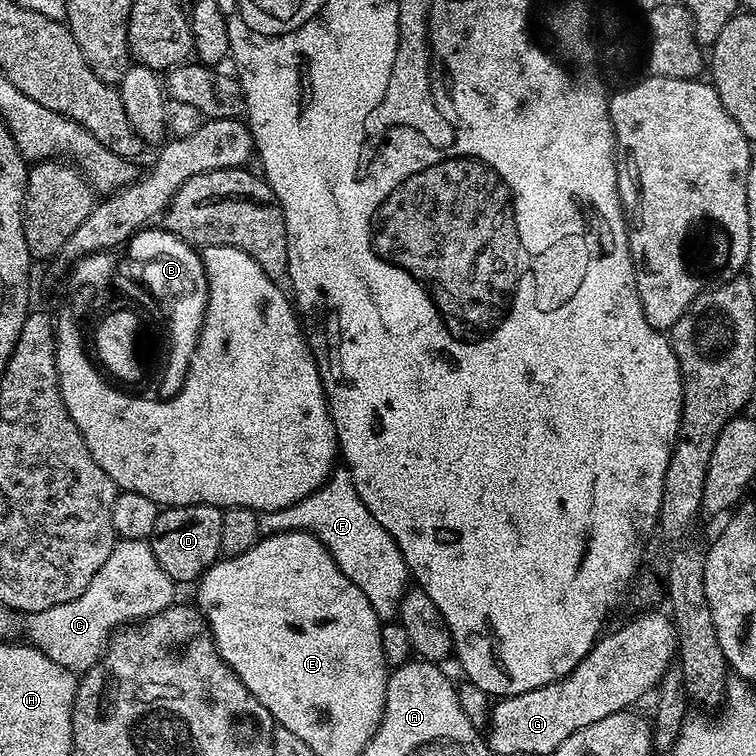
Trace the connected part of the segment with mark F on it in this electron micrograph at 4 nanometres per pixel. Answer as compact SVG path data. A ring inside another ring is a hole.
M333 467L328 481L306 498L286 506L282 510L261 512L258 516L260 531L264 534L274 532L309 532L338 562L338 570L366 594L374 614L381 621L392 622L400 611L400 599L410 587L408 567L390 534L382 530L378 518L366 510L366 502L358 498L358 490L352 481L347 467ZM396 576L396 584L392 579Z

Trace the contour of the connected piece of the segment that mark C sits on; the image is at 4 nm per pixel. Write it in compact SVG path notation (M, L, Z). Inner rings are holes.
M117 539L114 550L110 550L110 558L102 562L102 568L90 578L90 586L74 598L74 602L62 602L62 606L50 606L50 610L29 612L26 620L26 640L33 648L38 649L46 658L58 662L58 666L66 666L66 670L83 674L90 666L94 666L104 654L109 640L114 633L129 625L166 610L177 599L177 585L158 566L158 558L154 558L154 550L148 540Z

